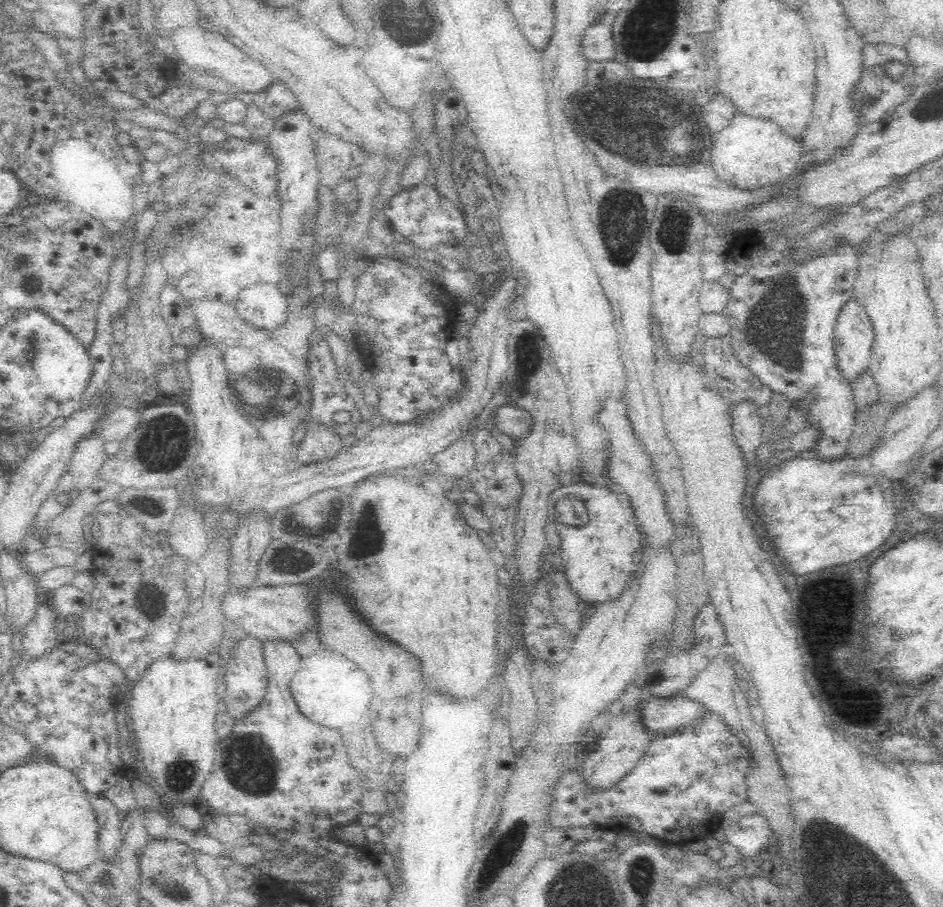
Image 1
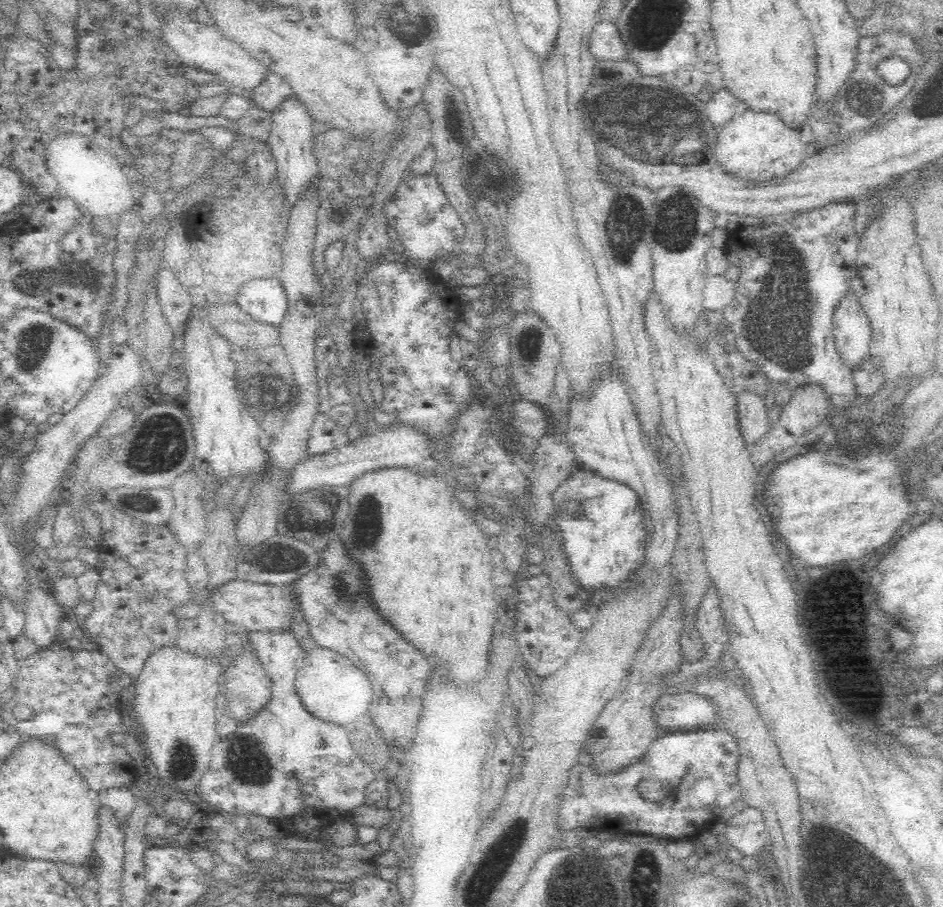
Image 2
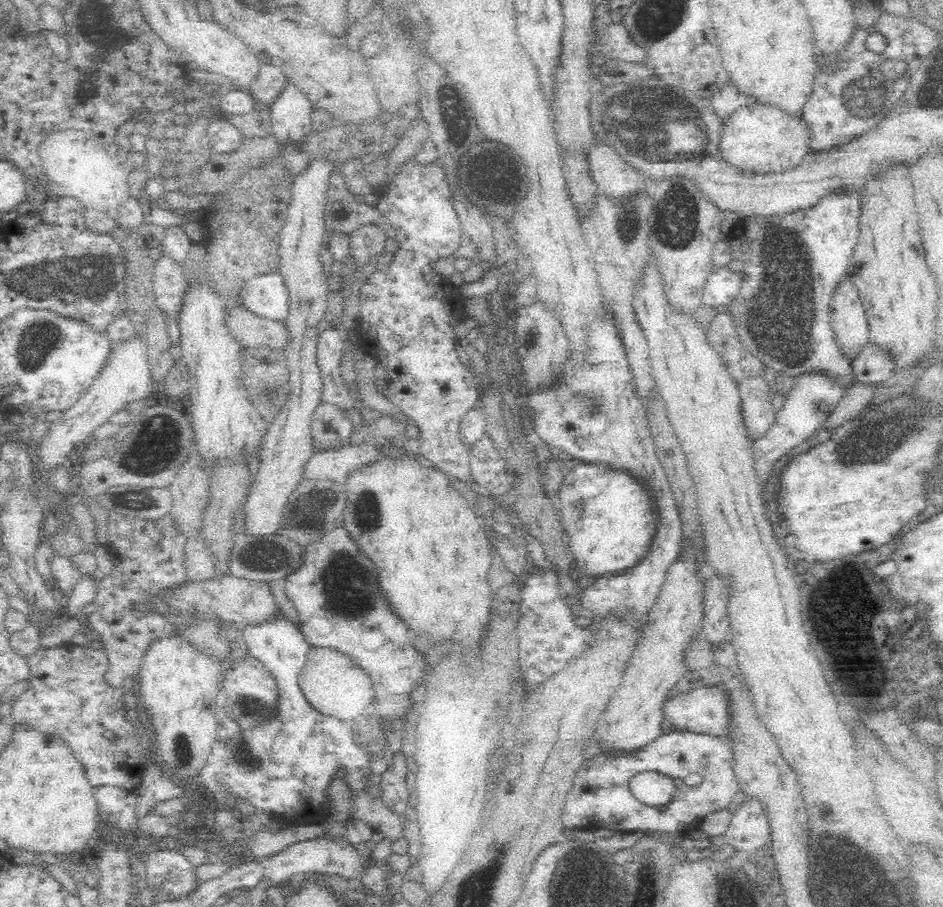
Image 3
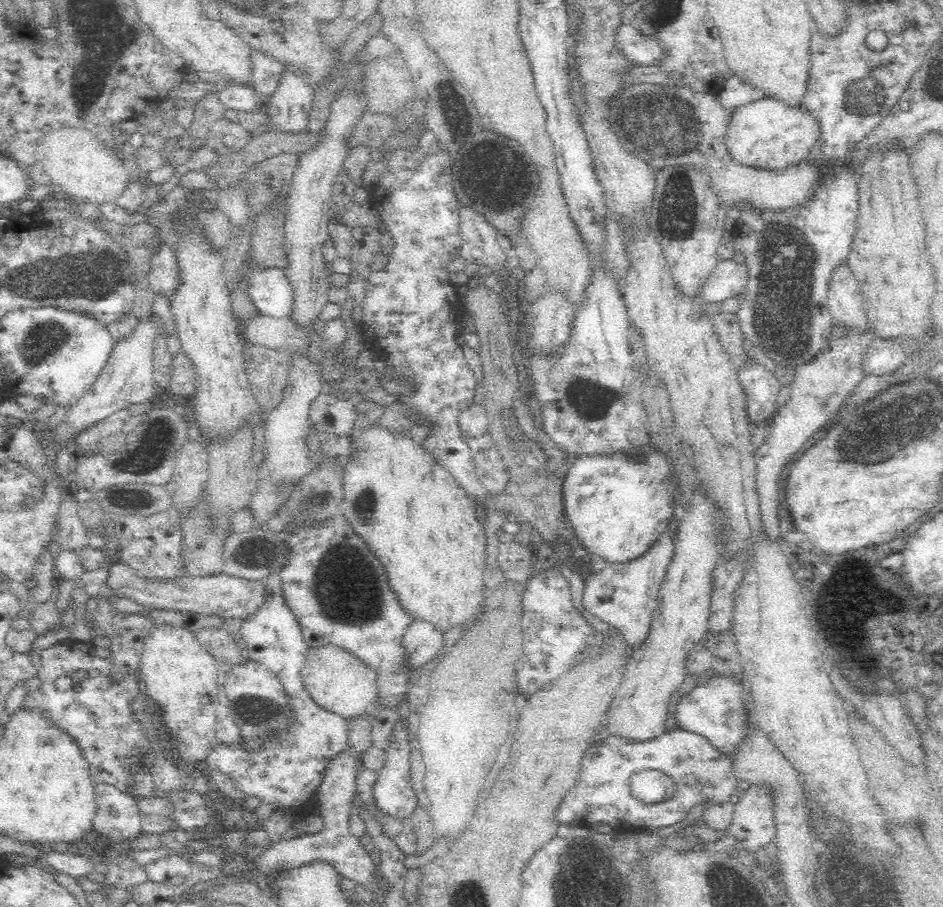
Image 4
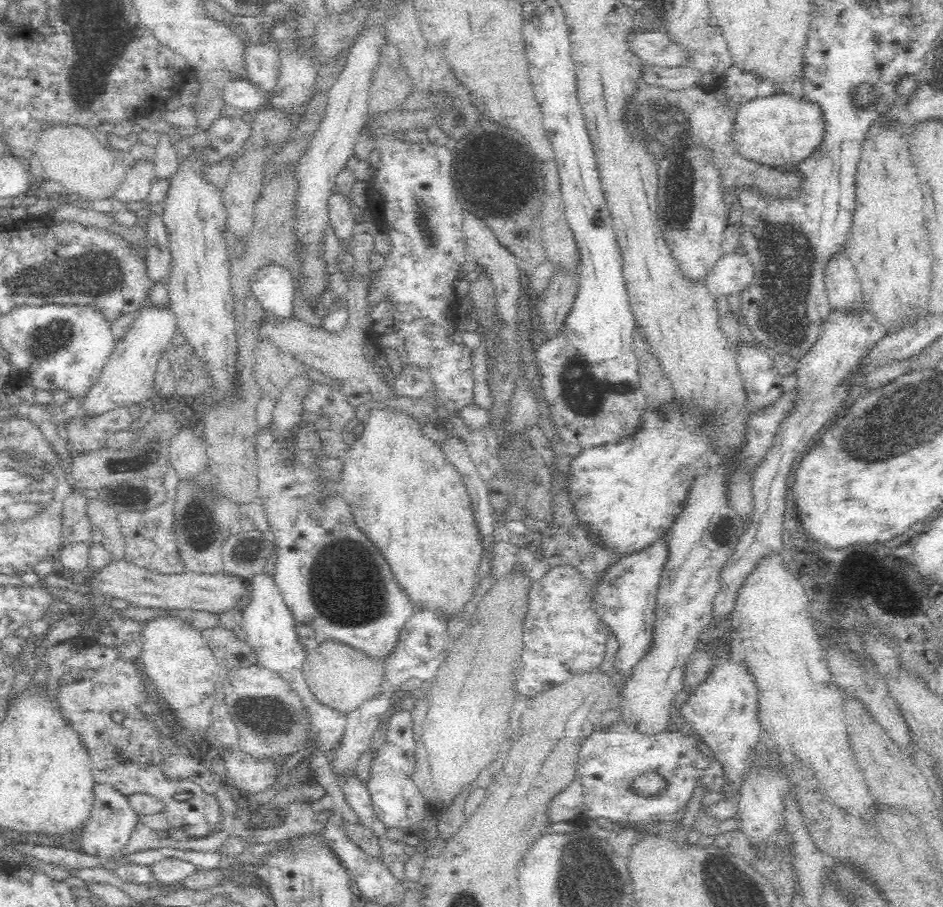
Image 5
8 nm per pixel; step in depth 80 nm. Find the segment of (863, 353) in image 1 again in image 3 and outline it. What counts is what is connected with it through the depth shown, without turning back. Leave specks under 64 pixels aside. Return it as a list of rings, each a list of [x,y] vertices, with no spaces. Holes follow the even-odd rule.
[[[849,278],[840,285],[831,305],[835,341],[852,362],[868,346],[870,327],[858,291]]]

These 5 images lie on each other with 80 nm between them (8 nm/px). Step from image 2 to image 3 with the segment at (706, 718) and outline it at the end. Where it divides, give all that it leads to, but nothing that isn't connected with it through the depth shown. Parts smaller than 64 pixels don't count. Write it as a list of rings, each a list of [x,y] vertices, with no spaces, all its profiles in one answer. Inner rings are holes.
[[[695,685],[689,690],[674,691],[662,702],[662,720],[670,724],[674,731],[699,732],[700,734],[727,734],[726,701],[722,691],[713,685]]]

